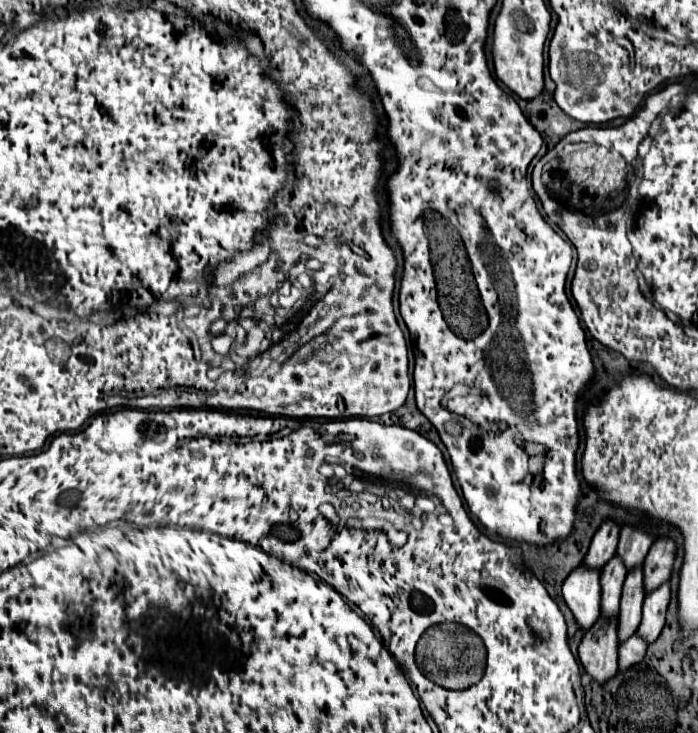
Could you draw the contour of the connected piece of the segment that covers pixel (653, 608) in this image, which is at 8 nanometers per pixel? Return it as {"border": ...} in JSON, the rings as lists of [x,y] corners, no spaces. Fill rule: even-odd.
{"border":[[[662,585],[662,589],[656,589],[654,593],[648,593],[644,599],[644,615],[642,623],[636,629],[636,635],[644,639],[648,645],[654,643],[664,627],[664,615],[670,601],[670,585]]]}

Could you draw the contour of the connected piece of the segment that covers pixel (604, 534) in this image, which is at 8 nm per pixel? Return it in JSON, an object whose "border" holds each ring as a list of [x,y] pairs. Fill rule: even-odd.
{"border":[[[614,521],[602,523],[602,527],[596,531],[582,563],[590,569],[602,569],[616,555],[618,535],[620,535],[620,527]]]}

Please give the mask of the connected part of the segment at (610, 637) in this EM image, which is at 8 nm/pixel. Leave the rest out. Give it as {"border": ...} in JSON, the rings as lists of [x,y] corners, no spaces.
{"border":[[[598,619],[596,625],[586,631],[578,647],[578,657],[584,671],[600,685],[610,681],[618,669],[618,621]]]}

